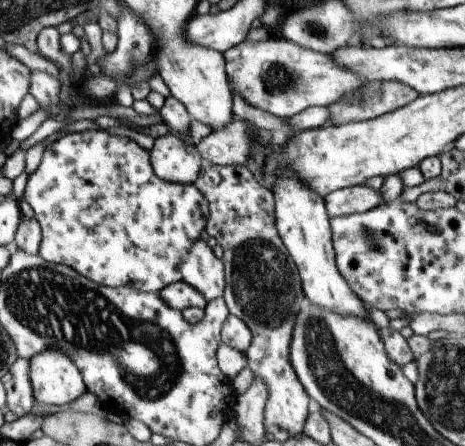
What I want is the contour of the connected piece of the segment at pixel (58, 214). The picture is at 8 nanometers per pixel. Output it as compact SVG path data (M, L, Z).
M105 129L85 130L79 133L67 133L49 143L44 151L43 158L37 170L28 175L22 200L33 208L34 218L40 224L42 238L39 246L39 256L47 262L60 264L72 268L82 277L87 277L98 285L106 287L136 286L147 292L160 292L182 280L181 265L189 248L201 238L201 232L206 230L209 218L209 204L202 192L195 184L177 184L159 178L151 166L150 151L141 147L135 140L125 136L109 134Z

